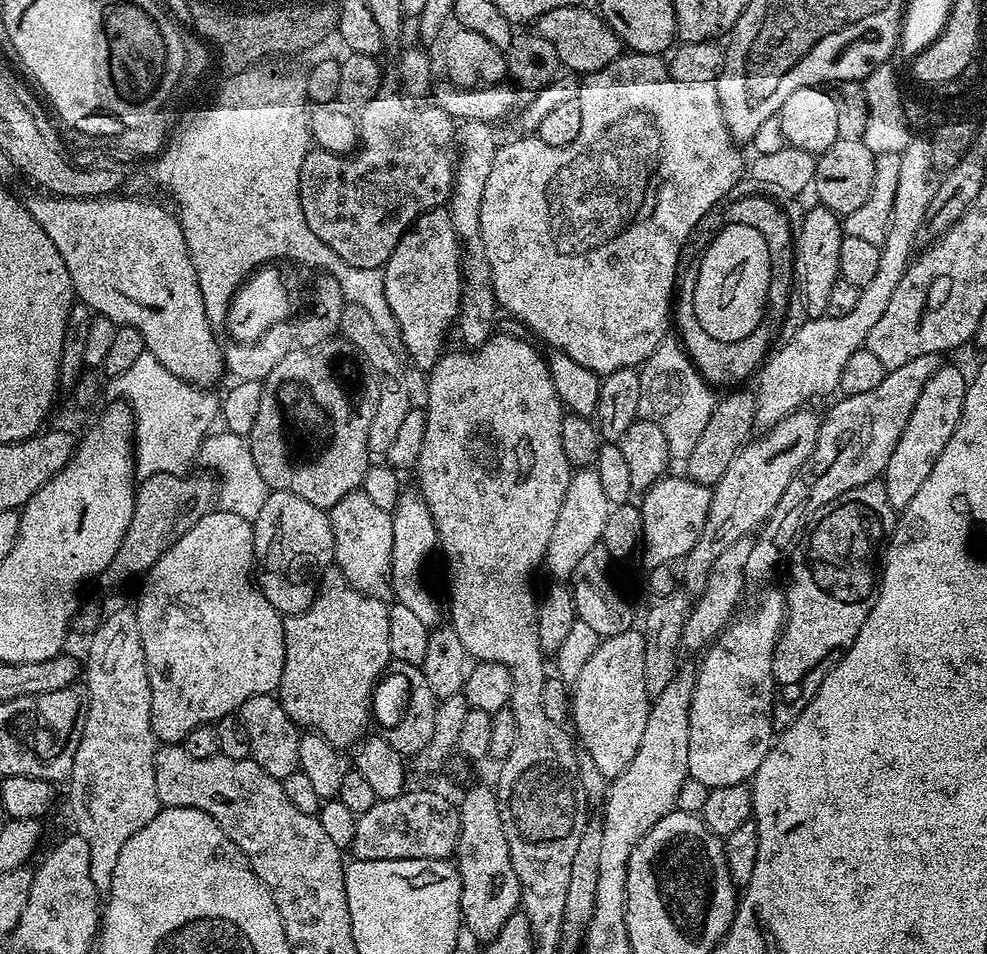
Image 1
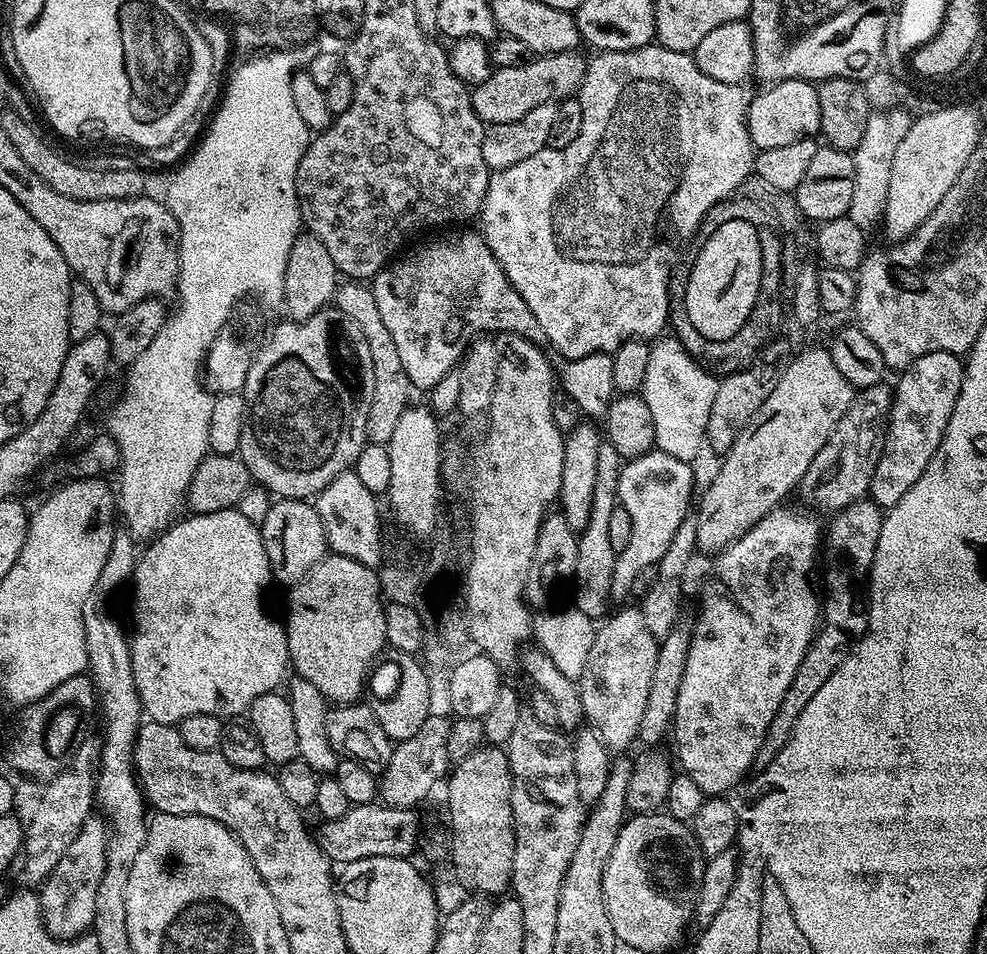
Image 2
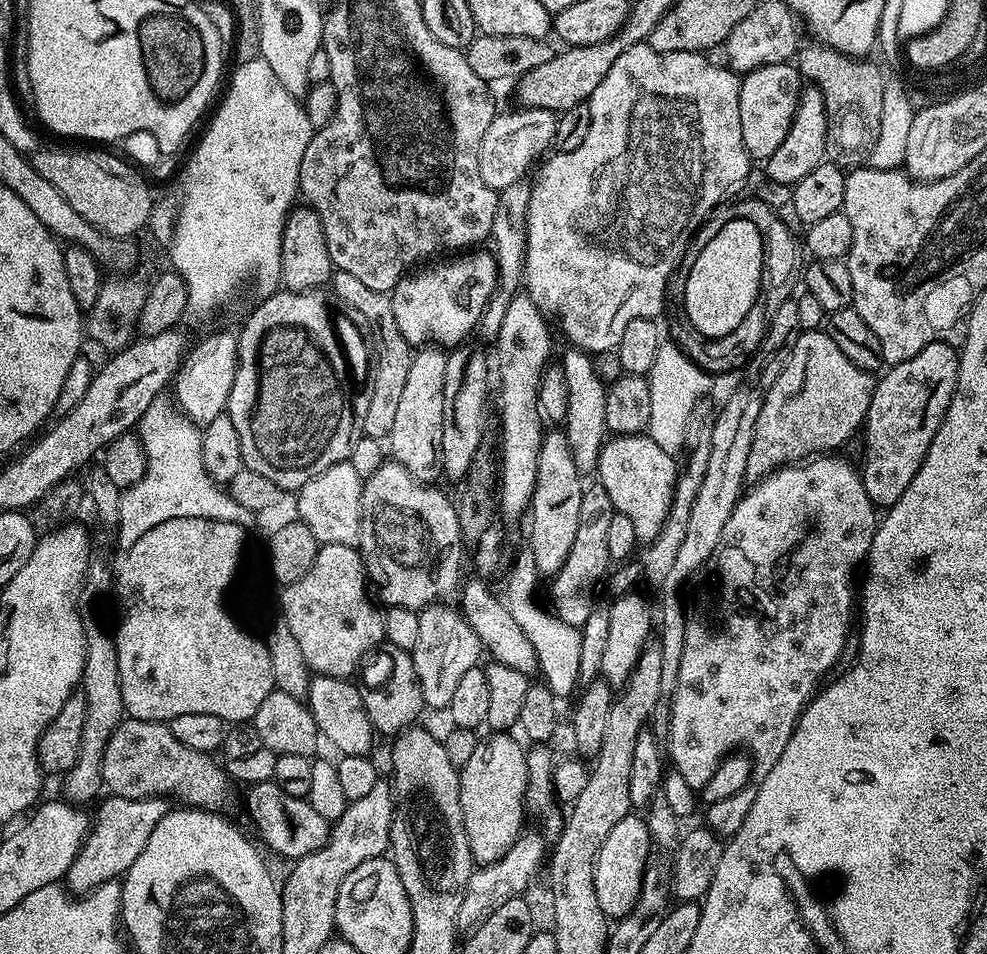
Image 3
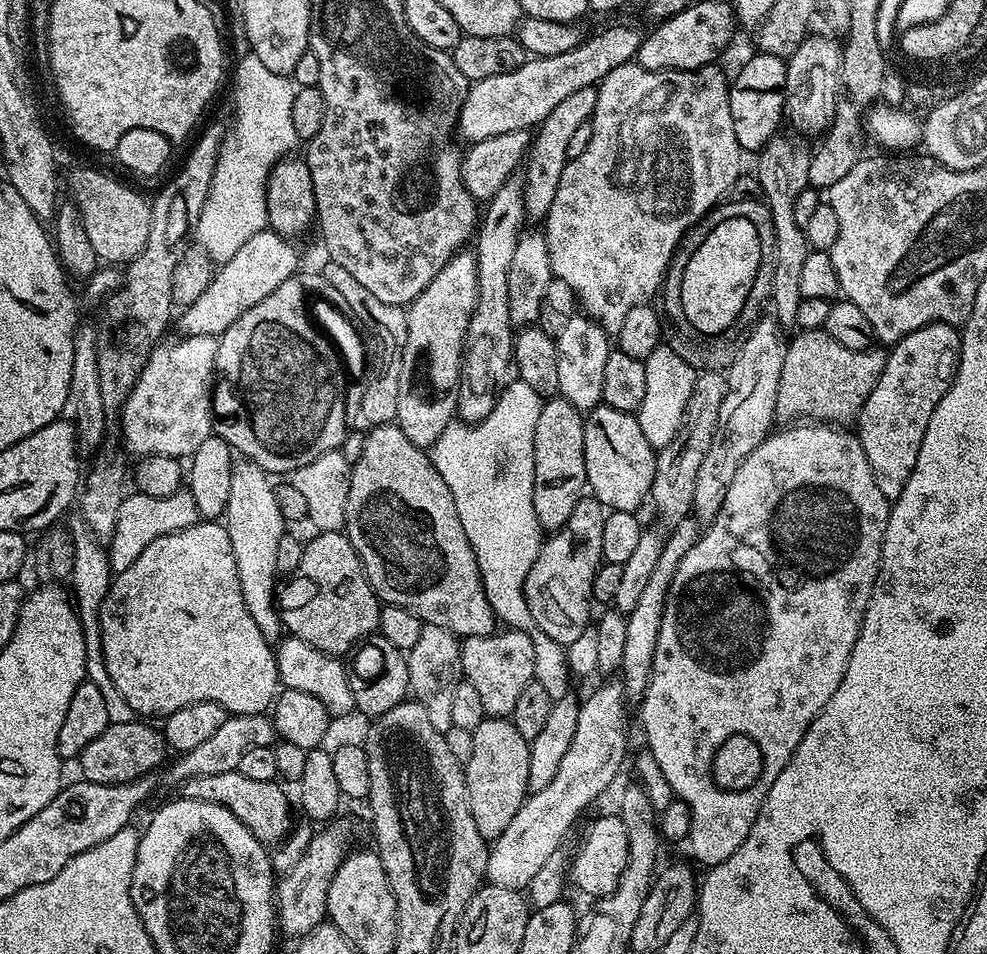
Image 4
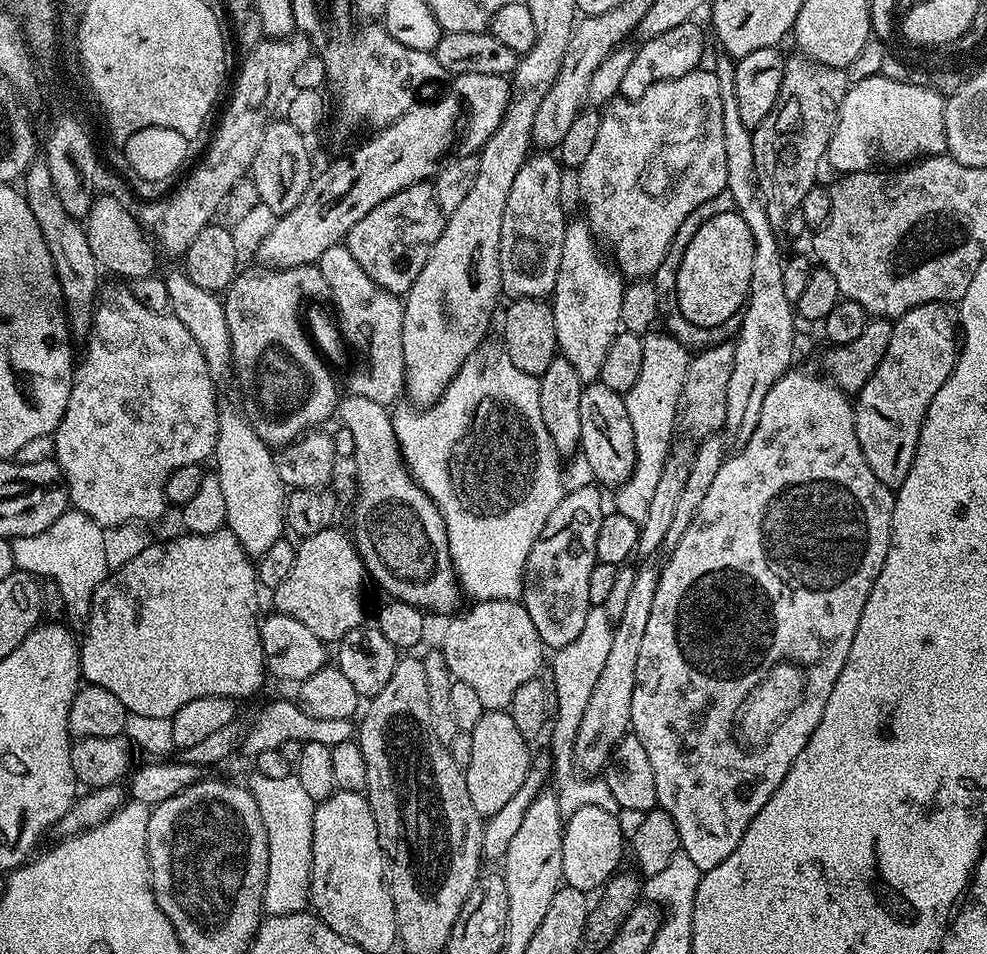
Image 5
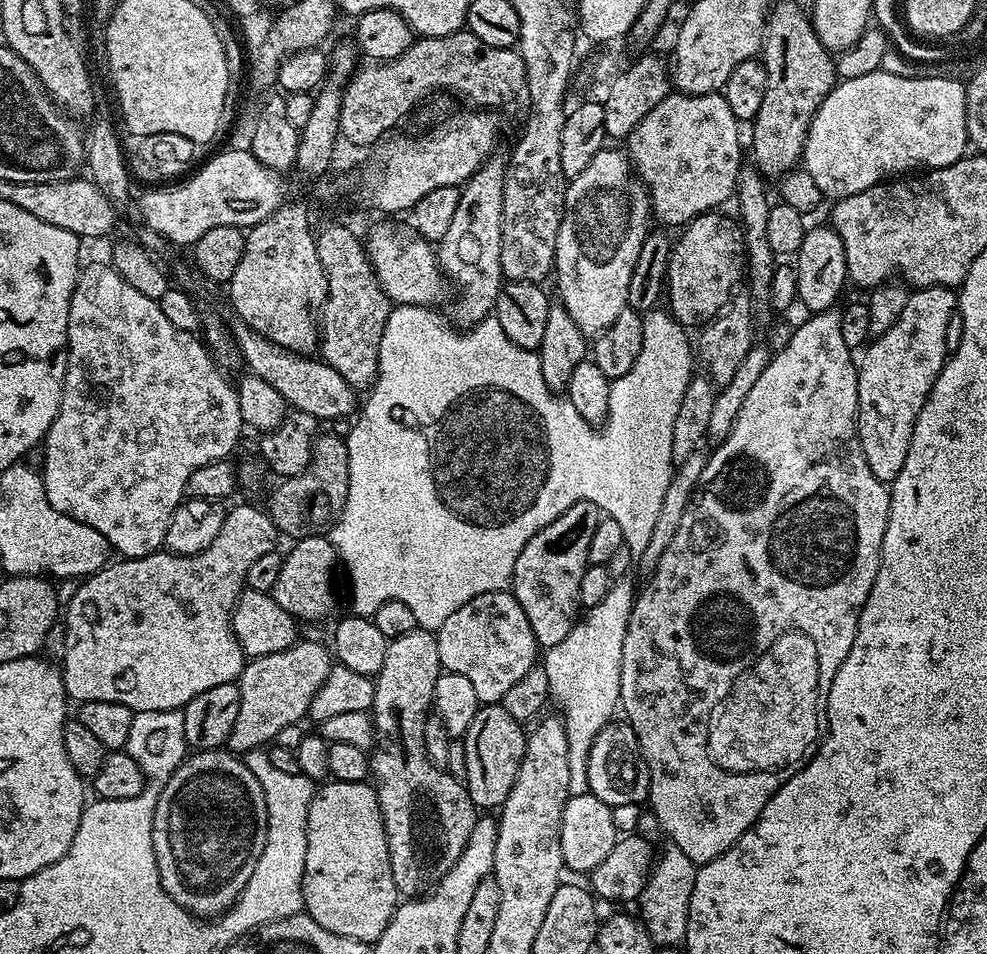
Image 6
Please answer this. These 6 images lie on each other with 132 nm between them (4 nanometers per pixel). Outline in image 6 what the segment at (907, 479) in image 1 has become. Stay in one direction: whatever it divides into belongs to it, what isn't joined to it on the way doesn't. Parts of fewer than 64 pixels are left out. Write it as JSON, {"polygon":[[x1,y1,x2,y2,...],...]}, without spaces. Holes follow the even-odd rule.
{"polygon":[[942,286,917,288,909,291,906,307,898,322,886,330,886,334,875,337,863,349,864,361,858,364,858,406,856,407,856,433,862,446,862,454,866,454,866,462,874,478,883,484,891,485,894,478,902,471,906,463,906,450,910,450,910,438,914,434,914,422,918,422,918,414,922,414,922,406,928,400,930,390,944,369,944,362,950,355,948,344,948,327,954,324,958,312,958,296,953,289]]}

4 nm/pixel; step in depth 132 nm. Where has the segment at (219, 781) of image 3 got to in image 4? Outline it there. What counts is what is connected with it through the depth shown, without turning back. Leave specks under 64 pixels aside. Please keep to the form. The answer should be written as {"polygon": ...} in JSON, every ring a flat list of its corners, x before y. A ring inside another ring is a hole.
{"polygon":[[151,723,109,724,106,731,98,734,98,738,94,738,94,742,90,742,90,746,80,752,79,775,95,784,128,784,131,780,142,780,155,773,155,768,164,760,166,745,163,735,148,724]]}

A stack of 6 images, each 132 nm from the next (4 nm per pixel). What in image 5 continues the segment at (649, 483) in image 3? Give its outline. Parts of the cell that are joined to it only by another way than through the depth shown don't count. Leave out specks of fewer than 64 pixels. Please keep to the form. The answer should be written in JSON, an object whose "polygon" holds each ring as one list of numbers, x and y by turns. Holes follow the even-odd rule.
{"polygon":[[599,382,585,383,582,398,578,398,578,410,582,414,579,451,584,452,582,460,588,465,589,473,601,485,625,484,636,468,636,443,634,442,634,426,630,422,630,414,626,410,623,395]]}

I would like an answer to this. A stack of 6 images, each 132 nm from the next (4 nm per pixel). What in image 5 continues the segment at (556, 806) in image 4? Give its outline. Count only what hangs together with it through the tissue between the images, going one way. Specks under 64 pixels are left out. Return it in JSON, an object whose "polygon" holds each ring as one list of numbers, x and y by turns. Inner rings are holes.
{"polygon":[[652,558,645,559,644,565,636,568,634,587,626,602,622,618,615,621,610,642,610,654,602,666,602,675,590,695,581,726,578,728,573,754,575,766,585,774,596,774,604,767,616,743,629,735,632,715,630,702,634,698,634,670,638,670,638,653,642,650,642,637,646,635,646,622,650,619,650,609,654,606,654,590,660,581,659,563]]}

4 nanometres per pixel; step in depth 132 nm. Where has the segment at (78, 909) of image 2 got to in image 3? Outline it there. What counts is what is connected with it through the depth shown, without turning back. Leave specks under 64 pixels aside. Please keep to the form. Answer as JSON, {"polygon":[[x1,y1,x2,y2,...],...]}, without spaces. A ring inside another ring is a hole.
{"polygon":[[108,794,103,800,100,809,94,812,92,827,68,871,66,887,69,893,92,892,98,886,111,884,123,877,128,868,134,866,134,858,142,854,150,834,154,834,154,826,158,826,158,822,162,822,170,810,169,801,163,796,135,800]]}

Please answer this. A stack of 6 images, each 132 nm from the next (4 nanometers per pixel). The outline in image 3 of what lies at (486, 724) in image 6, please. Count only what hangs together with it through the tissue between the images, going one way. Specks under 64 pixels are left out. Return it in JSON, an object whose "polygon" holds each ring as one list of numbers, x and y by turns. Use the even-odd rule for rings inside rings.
{"polygon":[[489,731,487,735,485,740,484,737,477,739,474,755,464,768,459,769,462,822,466,826,472,859,480,866,498,862,498,858,514,846,526,821,524,795,528,781,528,753,525,745,520,745,508,732]]}

